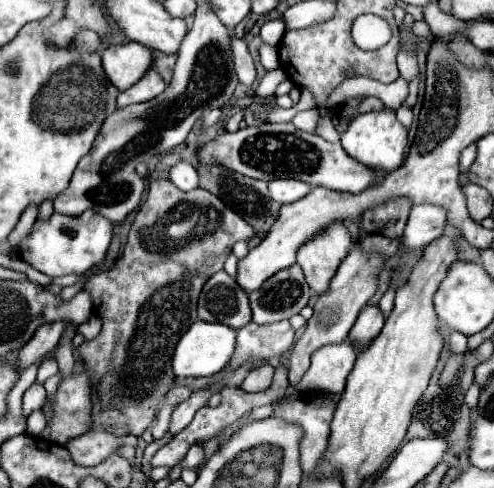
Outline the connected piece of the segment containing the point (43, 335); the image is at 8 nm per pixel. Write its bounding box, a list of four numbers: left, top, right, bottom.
[17,320,67,370]

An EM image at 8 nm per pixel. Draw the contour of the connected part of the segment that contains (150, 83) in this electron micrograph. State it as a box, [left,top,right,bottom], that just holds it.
[117,68,165,108]

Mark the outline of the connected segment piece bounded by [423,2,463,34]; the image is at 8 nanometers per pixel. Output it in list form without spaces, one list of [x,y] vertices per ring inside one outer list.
[[[429,2],[427,6],[423,6],[423,14],[425,14],[425,22],[429,24],[433,34],[449,34],[449,32],[455,32],[457,28],[463,26],[453,16],[443,14],[439,10],[437,2]]]

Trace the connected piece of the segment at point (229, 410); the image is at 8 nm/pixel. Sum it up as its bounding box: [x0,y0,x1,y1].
[151,366,289,466]

